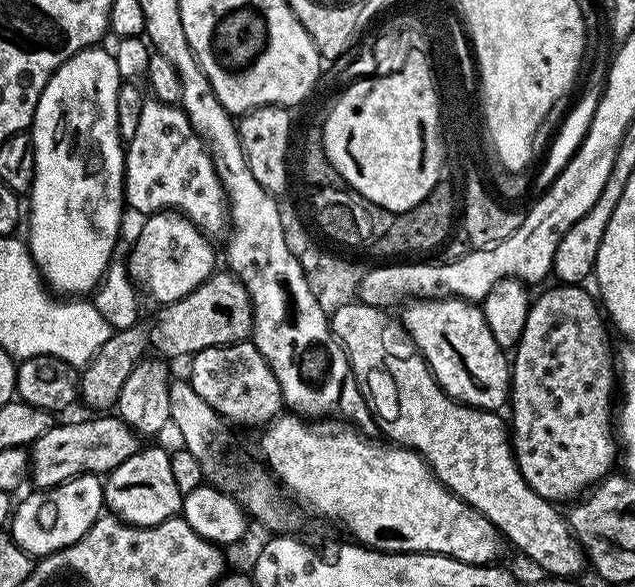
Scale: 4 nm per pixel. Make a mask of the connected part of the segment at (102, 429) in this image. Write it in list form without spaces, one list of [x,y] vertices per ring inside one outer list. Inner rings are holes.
[[[107,413],[84,423],[56,422],[29,447],[29,479],[39,489],[53,488],[79,475],[106,476],[141,450],[140,436],[124,419]],[[140,442],[140,443],[139,443]]]

